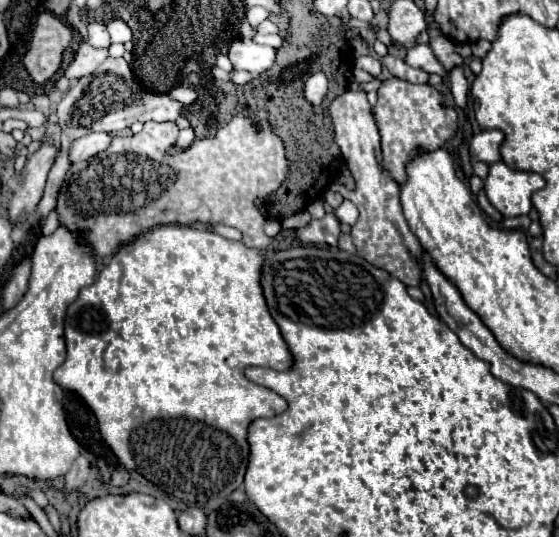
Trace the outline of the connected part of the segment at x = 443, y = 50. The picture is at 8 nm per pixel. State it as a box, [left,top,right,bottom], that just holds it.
[425,16,463,70]

